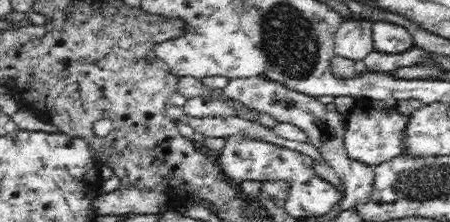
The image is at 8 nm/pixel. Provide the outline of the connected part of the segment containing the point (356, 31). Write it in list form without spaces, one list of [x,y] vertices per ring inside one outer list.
[[[344,21],[334,33],[333,51],[354,61],[364,60],[373,49],[373,21]]]

